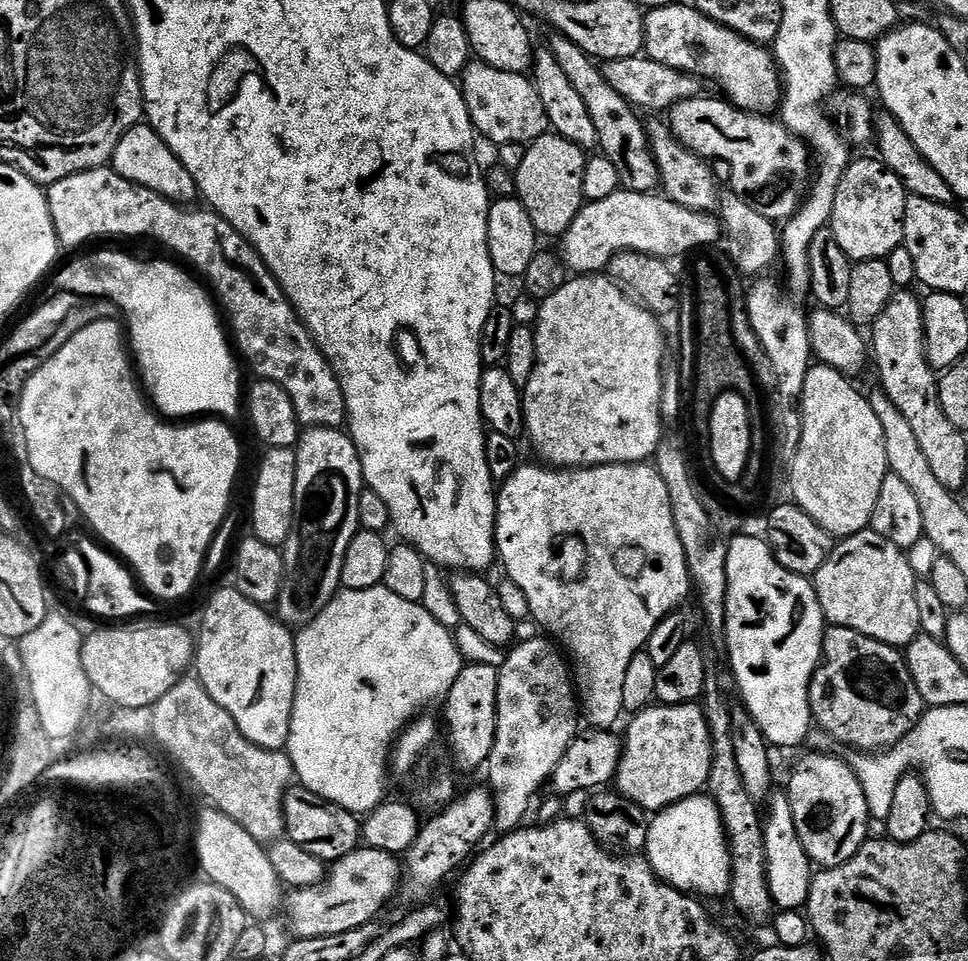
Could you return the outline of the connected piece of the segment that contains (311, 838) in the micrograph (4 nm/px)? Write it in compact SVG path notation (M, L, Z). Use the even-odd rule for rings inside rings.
M303 786L289 787L284 794L284 830L287 839L302 846L306 854L314 854L314 858L325 862L346 858L346 854L362 844L362 824L357 813L347 812L342 806L331 804Z

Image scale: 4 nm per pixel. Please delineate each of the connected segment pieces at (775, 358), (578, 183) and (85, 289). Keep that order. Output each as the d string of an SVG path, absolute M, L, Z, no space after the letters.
M760 278L748 292L748 320L768 355L774 371L780 375L779 391L792 392L792 388L804 388L804 379L813 363L812 343L808 337L808 316L790 297L780 284Z
M555 134L539 136L525 147L522 162L514 169L515 195L526 206L526 214L530 214L530 222L534 222L541 237L563 237L564 231L584 207L582 174L585 159L585 149Z
M92 252L89 256L80 256L77 260L70 261L64 269L61 267L55 273L55 276L57 275L56 288L60 292L73 292L71 295L76 298L113 300L124 311L126 332L130 337L130 348L134 353L143 387L147 391L148 388L152 391L151 403L165 417L200 418L205 414L215 414L220 418L232 418L228 416L234 415L239 408L240 411L242 408L240 376L236 373L237 357L230 347L229 337L222 327L222 320L218 315L218 308L213 297L205 291L199 279L191 280L179 268L181 265L176 264L167 264L164 260L135 260L124 252Z

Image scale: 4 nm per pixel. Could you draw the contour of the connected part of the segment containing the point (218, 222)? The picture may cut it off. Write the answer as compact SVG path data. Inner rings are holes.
M111 166L91 168L70 178L62 178L49 185L46 195L61 249L76 248L87 240L100 240L103 236L149 236L150 239L165 244L170 251L177 252L181 256L181 261L189 260L201 272L199 275L206 284L208 279L207 287L214 293L226 317L231 339L238 352L240 347L239 355L244 355L248 359L249 366L257 372L255 375L259 379L273 380L286 390L286 394L290 394L290 402L294 402L294 410L301 425L305 429L340 428L345 423L344 391L332 363L324 357L316 344L316 339L300 321L300 315L292 309L292 303L286 298L280 283L276 281L266 262L262 262L262 258L252 249L250 242L246 242L246 238L242 238L242 234L238 234L238 230L234 230L234 226L226 222L226 218L222 218L207 206L181 206L146 186L138 186L122 178L122 174L115 172Z

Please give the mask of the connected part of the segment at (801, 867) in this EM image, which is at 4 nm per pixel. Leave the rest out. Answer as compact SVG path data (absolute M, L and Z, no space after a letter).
M773 793L766 810L764 824L766 837L766 864L772 901L781 911L797 911L807 905L809 886L814 875L814 866L798 838L797 826L787 793Z

